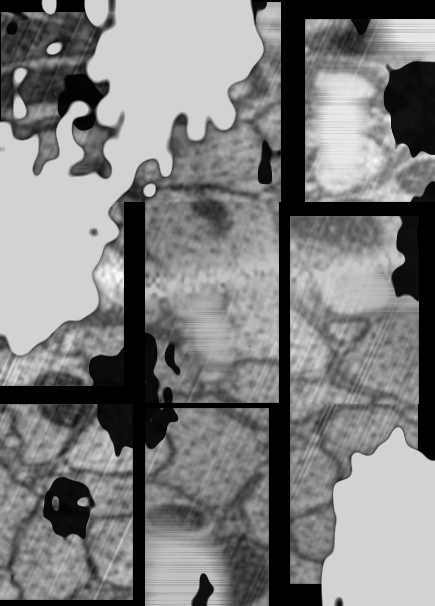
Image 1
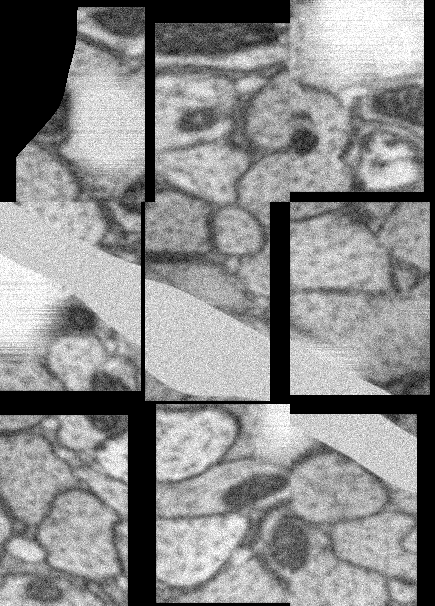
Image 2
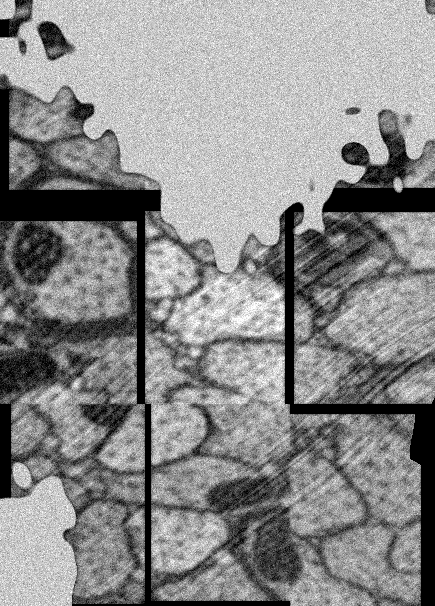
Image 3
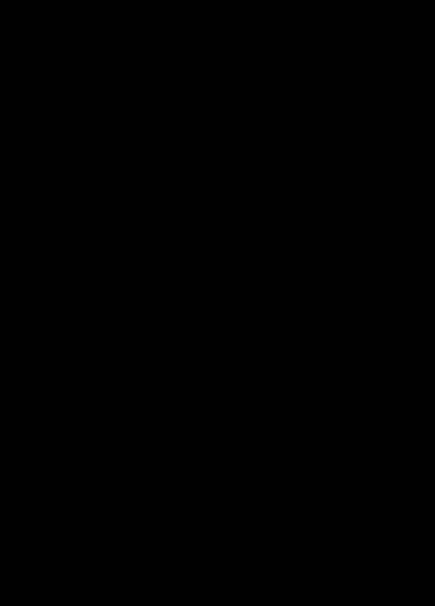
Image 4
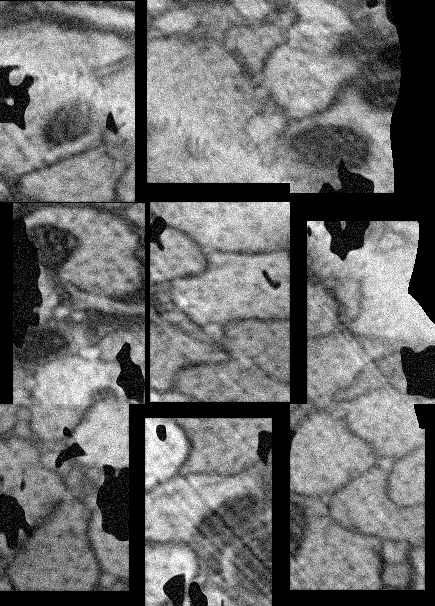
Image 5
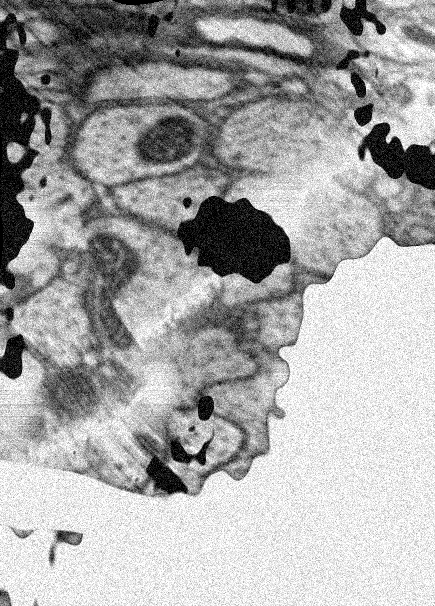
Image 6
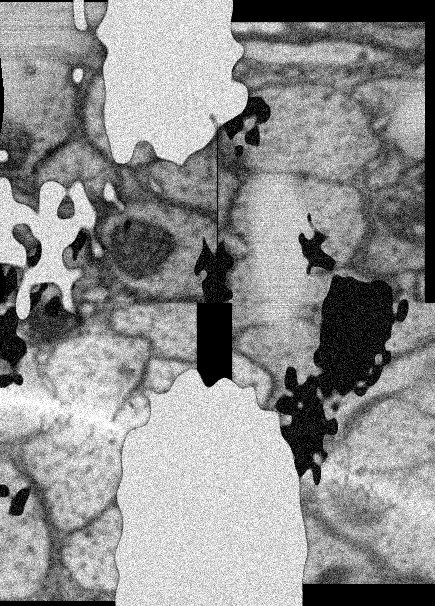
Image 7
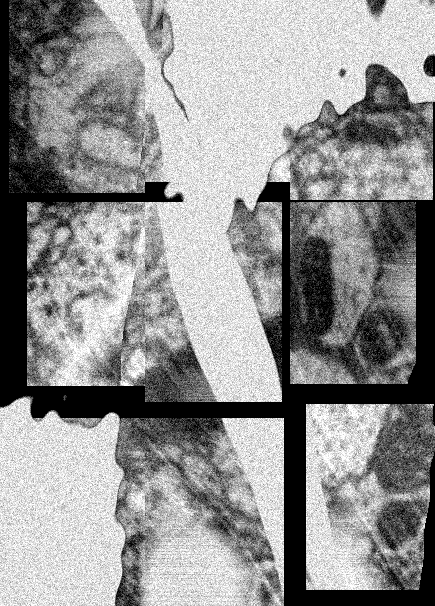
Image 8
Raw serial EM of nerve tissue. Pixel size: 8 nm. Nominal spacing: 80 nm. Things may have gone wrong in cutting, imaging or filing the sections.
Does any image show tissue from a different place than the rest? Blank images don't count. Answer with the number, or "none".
8

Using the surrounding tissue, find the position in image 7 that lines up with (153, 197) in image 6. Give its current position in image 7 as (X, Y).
(172, 178)

